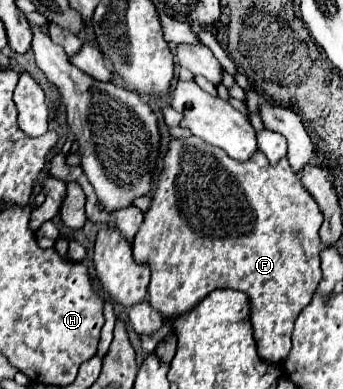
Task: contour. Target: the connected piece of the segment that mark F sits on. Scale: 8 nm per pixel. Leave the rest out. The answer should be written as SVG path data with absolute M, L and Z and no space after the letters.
M191 136L171 138L163 156L163 172L143 224L133 238L133 256L151 268L149 302L163 318L189 312L205 294L217 288L241 290L251 300L251 324L259 356L267 362L281 362L291 350L291 332L299 312L311 302L321 280L319 226L323 214L317 202L295 176L287 158L275 166L257 150L249 160L237 162L223 150Z

